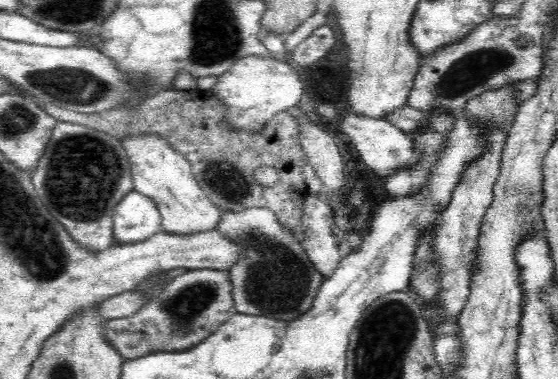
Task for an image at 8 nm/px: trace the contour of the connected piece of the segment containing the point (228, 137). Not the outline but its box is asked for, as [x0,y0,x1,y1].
[23,88,309,234]

